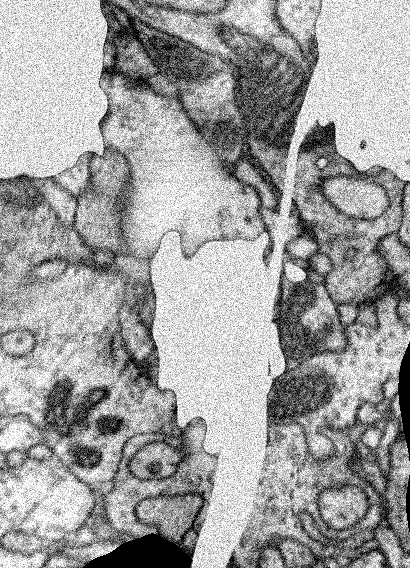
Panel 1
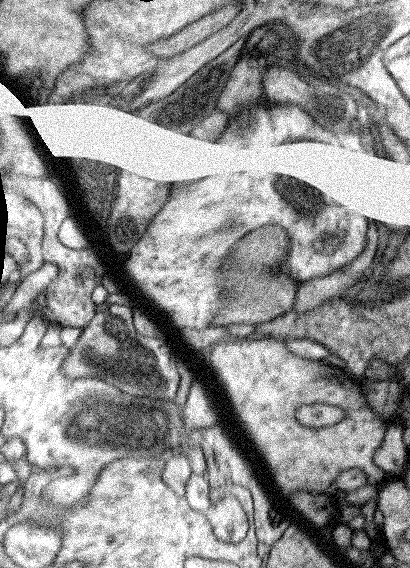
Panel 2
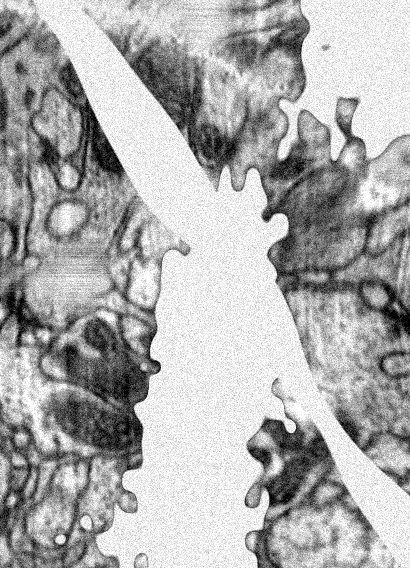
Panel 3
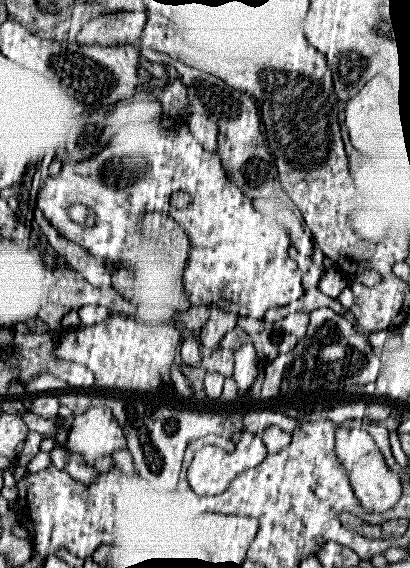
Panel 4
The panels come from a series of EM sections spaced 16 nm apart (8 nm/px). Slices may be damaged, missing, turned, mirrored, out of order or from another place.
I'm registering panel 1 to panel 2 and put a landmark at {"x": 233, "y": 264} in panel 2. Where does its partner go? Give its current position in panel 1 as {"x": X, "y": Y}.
{"x": 128, "y": 187}

